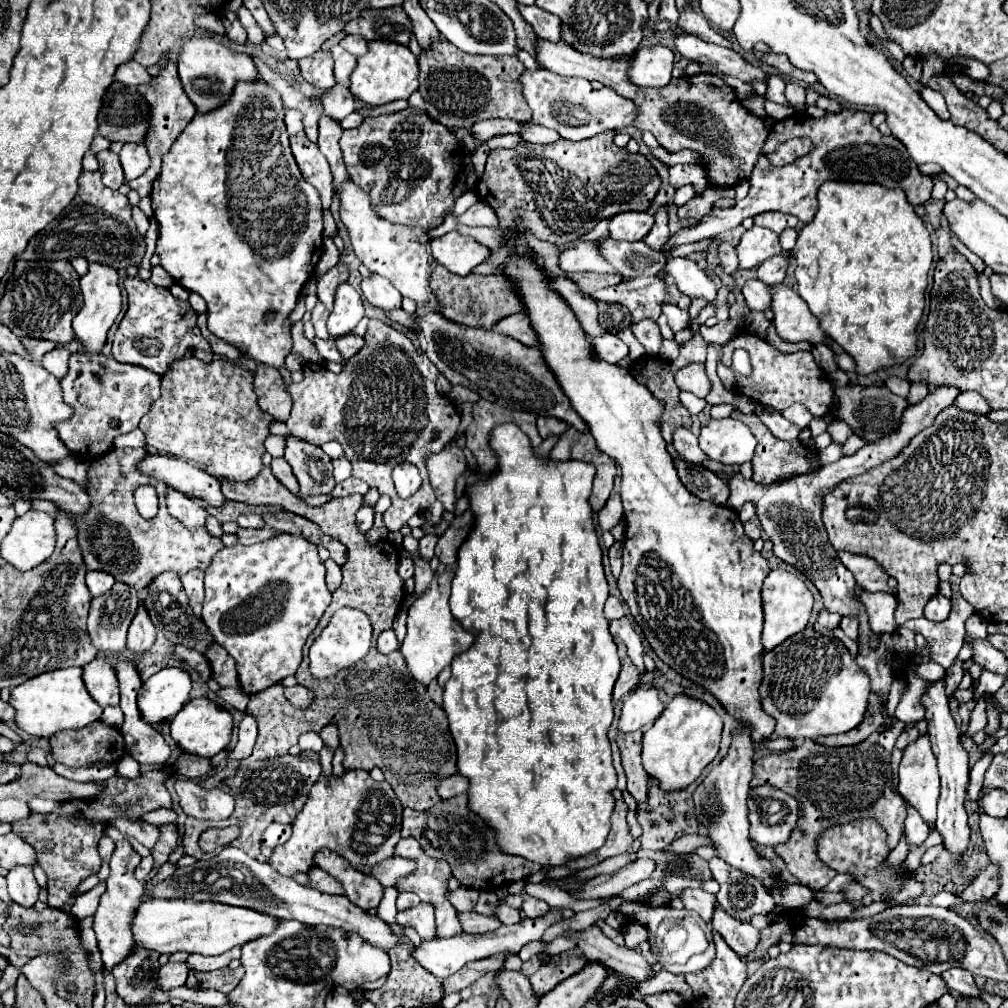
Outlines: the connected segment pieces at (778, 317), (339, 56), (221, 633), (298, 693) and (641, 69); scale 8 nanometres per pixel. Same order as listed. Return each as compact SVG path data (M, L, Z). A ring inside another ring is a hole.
M786 285L772 287L772 311L776 333L784 341L808 341L812 345L828 343L828 335L820 329L820 321L808 311L804 299Z
M334 45L330 51L332 51L334 63L336 63L336 65L334 65L334 77L336 77L336 81L348 85L348 79L350 79L352 71L356 69L358 57L354 57L352 53L344 51L340 45Z
M278 533L272 539L250 547L234 545L216 553L206 569L204 587L206 597L202 621L208 625L216 643L220 643L236 659L238 679L248 695L264 691L270 685L280 683L284 677L296 673L302 661L302 647L330 603L330 591L324 583L324 563L318 557L316 545L304 537L288 533Z
M294 685L294 687L284 687L284 695L286 699L294 705L294 707L308 707L312 701L312 693L302 687L302 685Z
M664 45L640 47L632 61L630 81L640 87L664 87L672 79L674 53Z

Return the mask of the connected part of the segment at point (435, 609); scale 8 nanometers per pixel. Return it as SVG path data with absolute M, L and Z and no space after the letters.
M436 571L436 577L430 589L420 599L416 599L408 609L408 633L400 651L406 659L406 665L412 677L424 687L430 685L430 681L434 681L440 675L440 671L452 663L456 655L470 649L474 641L474 637L468 635L450 613L450 607L448 607L450 581L452 581L452 573Z

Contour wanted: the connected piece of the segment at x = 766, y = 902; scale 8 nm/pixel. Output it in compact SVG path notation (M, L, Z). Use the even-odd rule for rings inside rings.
M720 857L710 859L710 871L720 883L716 899L732 917L748 921L754 913L766 915L774 909L770 891L758 879L748 877Z

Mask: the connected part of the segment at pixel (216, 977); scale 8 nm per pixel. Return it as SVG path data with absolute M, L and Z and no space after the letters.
M242 967L240 969L218 969L218 971L190 971L186 987L190 989L216 989L222 993L230 993L238 981L242 979Z

